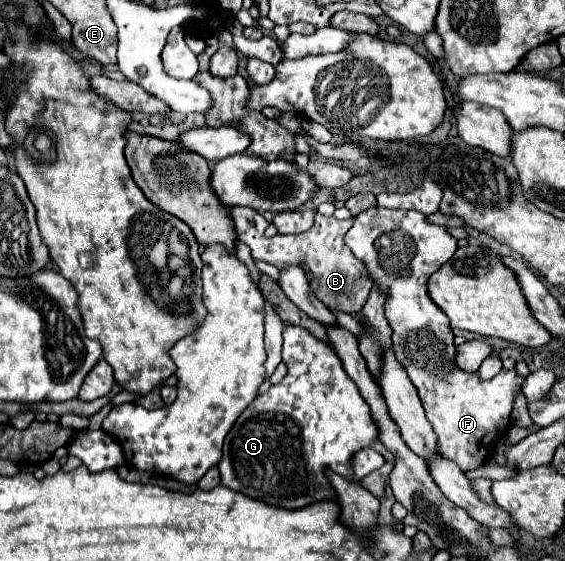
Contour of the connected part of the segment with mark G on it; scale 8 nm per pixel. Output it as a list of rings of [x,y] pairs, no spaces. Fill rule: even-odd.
[[[291,323],[283,325],[283,363],[289,371],[279,385],[269,387],[267,395],[259,395],[239,415],[233,429],[225,437],[223,457],[217,467],[221,473],[221,485],[269,505],[299,509],[309,503],[335,497],[323,469],[329,467],[343,477],[351,477],[349,459],[355,451],[367,447],[377,437],[377,427],[371,421],[369,405],[359,395],[355,383],[347,377],[335,351],[327,343],[321,343],[317,337],[309,335],[303,327],[293,327]]]

